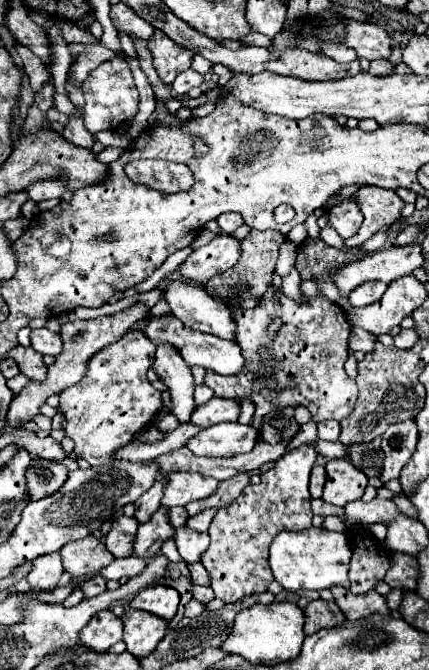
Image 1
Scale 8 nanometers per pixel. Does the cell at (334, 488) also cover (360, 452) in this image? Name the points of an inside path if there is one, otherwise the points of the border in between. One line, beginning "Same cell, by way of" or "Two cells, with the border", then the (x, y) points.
Two cells, with the border (345, 458), (347, 461), (349, 461), (350, 464), (353, 464), (357, 469), (360, 469), (363, 473), (365, 473), (365, 475), (368, 478)

